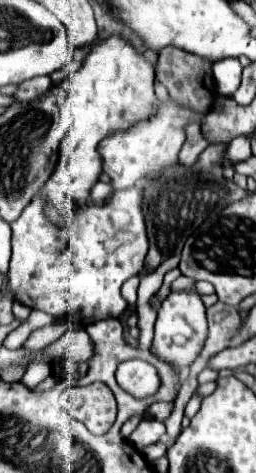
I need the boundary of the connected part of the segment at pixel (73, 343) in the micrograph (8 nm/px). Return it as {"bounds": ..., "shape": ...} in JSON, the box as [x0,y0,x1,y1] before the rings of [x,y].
{"bounds":[45,330,91,362],"shape":[[[67,330],[57,342],[45,348],[45,358],[69,358],[73,362],[87,362],[91,358],[91,338],[85,330]]]}

